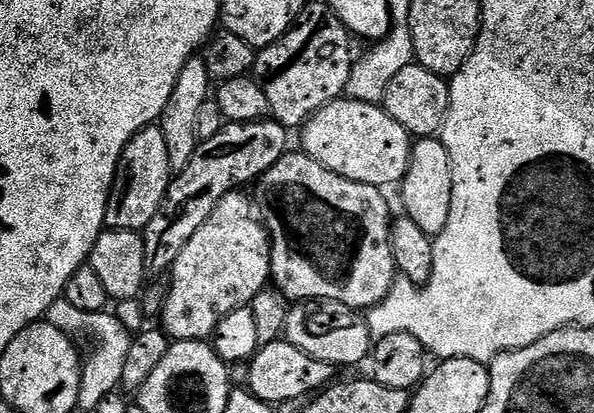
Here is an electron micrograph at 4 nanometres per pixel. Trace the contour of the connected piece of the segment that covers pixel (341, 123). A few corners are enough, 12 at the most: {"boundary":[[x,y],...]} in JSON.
{"boundary":[[338,97],[304,123],[303,153],[381,188],[414,139],[383,105]]}

